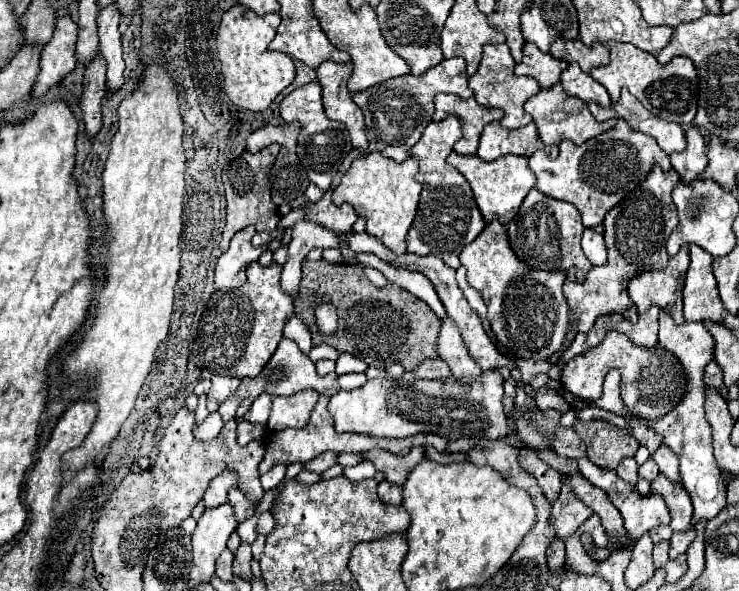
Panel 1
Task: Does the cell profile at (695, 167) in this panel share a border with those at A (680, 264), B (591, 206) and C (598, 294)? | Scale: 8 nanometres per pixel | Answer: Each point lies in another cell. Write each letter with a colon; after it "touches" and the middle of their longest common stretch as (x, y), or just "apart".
A: apart
B: touches (670, 161)
C: touches (677, 173)

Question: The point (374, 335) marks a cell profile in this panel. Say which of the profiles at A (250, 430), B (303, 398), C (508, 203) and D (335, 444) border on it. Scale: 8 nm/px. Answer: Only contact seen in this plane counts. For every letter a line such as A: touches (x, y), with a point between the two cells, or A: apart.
A: apart
B: apart
C: apart
D: apart

